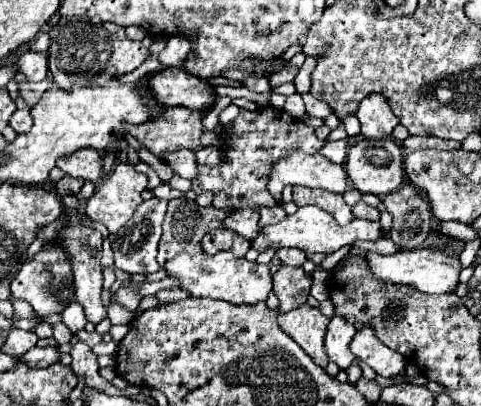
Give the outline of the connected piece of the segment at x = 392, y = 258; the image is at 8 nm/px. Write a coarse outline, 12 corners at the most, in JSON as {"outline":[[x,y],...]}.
{"outline":[[433,249],[365,255],[373,275],[449,293],[461,263]]}

